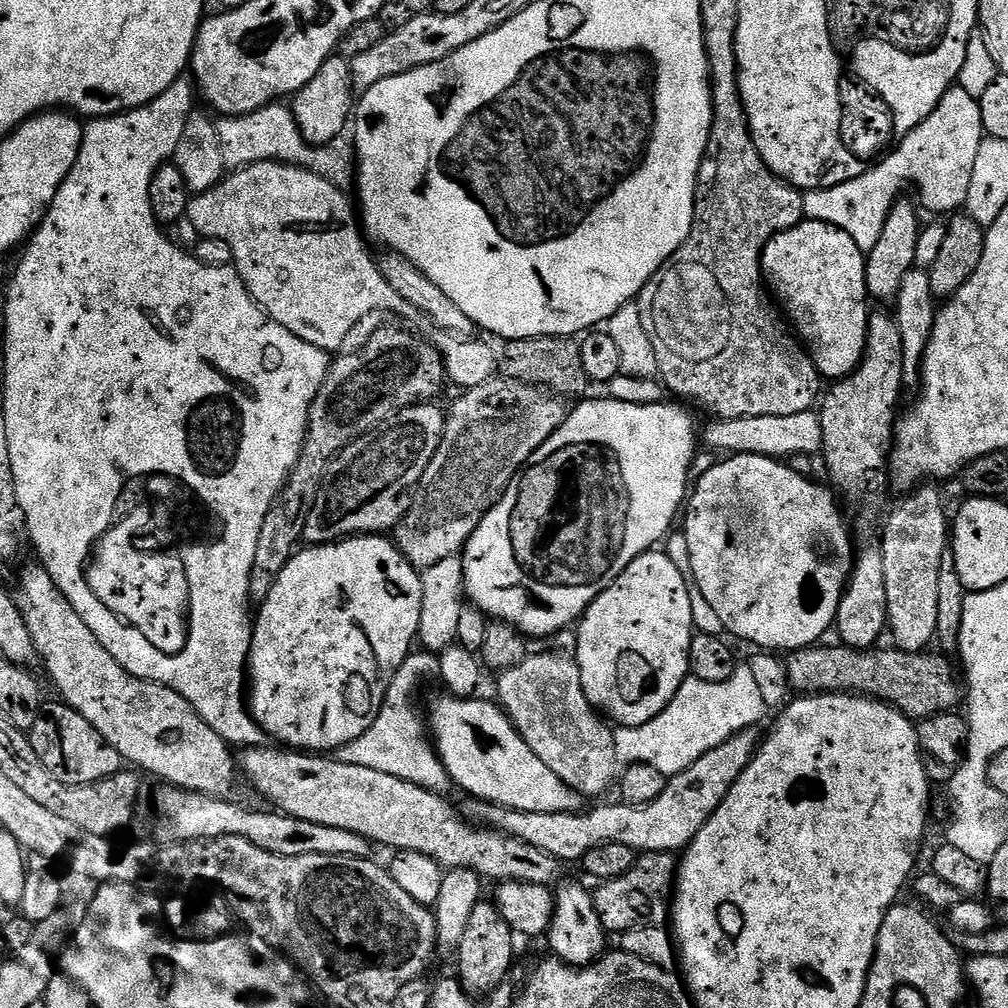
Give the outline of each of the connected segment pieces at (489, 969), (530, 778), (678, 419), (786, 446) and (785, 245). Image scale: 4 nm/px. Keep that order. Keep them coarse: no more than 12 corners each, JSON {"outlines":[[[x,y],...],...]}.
{"outlines":[[[495,903],[474,906],[460,985],[484,998],[509,979],[516,944]],[[444,694],[430,732],[448,779],[523,812],[579,812],[499,703]],[[585,399],[464,547],[525,637],[673,531],[685,405]],[[815,411],[717,419],[720,454],[791,458],[823,449]],[[833,224],[777,232],[765,285],[821,377],[850,375],[866,253]]]}

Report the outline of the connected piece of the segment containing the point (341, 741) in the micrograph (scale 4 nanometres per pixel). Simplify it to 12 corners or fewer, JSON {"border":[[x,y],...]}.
{"border":[[387,535],[304,546],[259,605],[246,703],[292,750],[362,738],[413,651]]}

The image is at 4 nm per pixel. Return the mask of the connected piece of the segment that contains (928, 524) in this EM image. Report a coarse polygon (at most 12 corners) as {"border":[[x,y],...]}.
{"border":[[936,486],[887,513],[888,628],[902,652],[936,640],[950,516]]}

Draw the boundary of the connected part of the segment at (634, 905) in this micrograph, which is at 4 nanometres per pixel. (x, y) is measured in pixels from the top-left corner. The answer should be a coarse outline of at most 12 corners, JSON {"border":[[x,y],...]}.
{"border":[[675,852],[637,855],[595,889],[604,931],[669,923]]}

